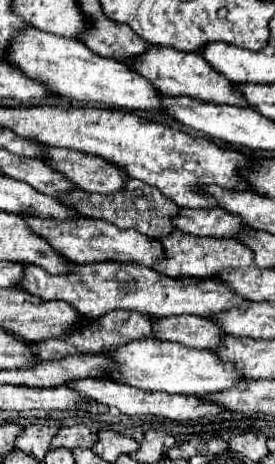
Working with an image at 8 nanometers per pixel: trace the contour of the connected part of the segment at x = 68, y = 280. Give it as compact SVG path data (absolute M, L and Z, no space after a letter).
M114 260L106 264L70 262L68 274L50 274L34 264L24 264L24 268L26 280L22 280L22 290L40 296L42 300L64 300L86 318L98 318L110 310L134 310L154 318L172 314L210 316L246 302L246 298L236 296L228 286L216 280L202 280L202 284L198 284L198 280L174 280L172 276L158 274L152 268L142 268L138 264L114 264Z

